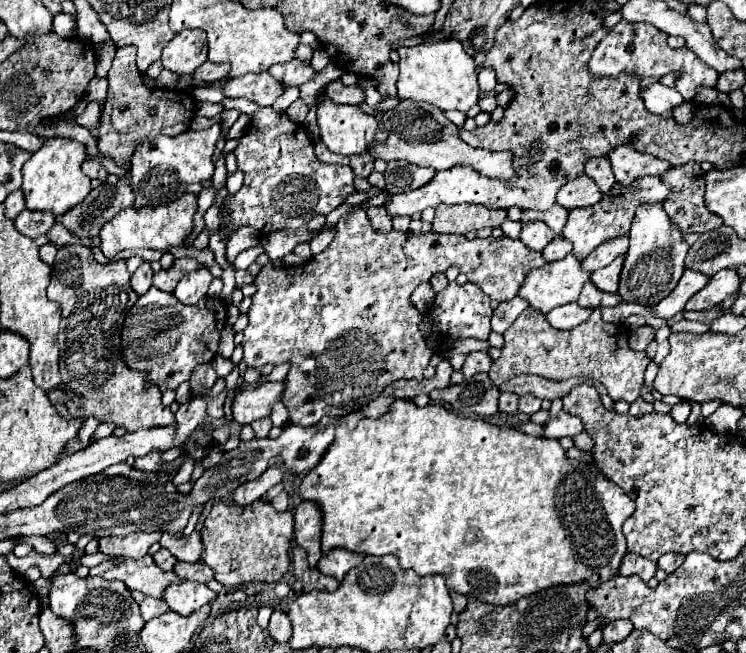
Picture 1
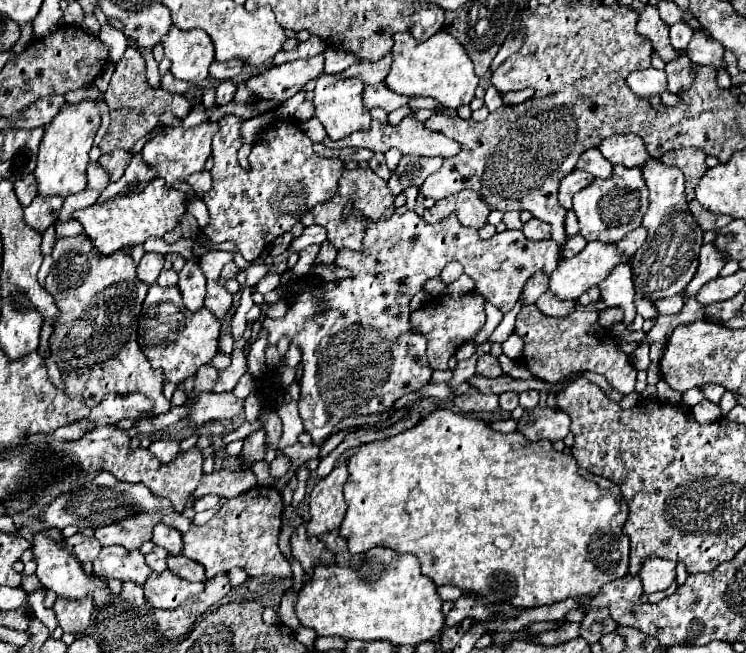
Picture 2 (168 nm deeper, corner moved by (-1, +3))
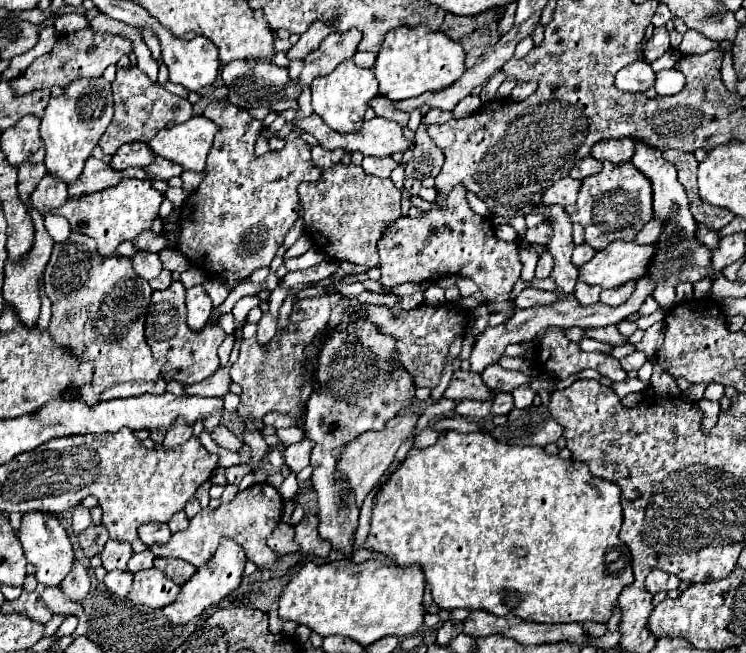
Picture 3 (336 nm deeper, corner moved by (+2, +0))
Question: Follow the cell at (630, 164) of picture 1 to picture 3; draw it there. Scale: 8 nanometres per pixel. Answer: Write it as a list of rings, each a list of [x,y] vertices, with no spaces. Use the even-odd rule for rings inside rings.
[[[619,138],[619,140],[601,140],[591,148],[595,160],[609,160],[609,162],[629,162],[635,150],[633,138]]]

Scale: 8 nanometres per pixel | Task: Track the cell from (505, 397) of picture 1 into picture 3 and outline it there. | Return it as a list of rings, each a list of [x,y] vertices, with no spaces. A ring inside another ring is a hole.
[[[497,394],[493,398],[493,408],[491,408],[491,414],[509,414],[513,410],[513,396],[511,394]]]

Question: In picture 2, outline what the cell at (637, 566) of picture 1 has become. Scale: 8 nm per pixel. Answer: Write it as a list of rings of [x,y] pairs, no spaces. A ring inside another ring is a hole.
[[[648,557],[642,567],[638,577],[642,579],[644,593],[656,593],[656,591],[666,591],[670,583],[676,577],[676,561],[670,559],[660,559],[660,557]]]

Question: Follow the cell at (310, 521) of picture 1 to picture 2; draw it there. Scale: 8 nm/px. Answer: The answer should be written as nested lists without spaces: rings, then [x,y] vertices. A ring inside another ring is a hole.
[[[342,455],[332,473],[320,479],[310,493],[310,515],[308,515],[308,537],[318,537],[336,529],[344,517],[344,497],[342,485],[348,479],[346,455]]]

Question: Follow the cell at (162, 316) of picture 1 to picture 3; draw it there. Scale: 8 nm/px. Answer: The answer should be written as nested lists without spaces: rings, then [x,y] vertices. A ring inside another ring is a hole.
[[[173,282],[167,290],[157,290],[151,296],[151,304],[145,320],[145,336],[147,344],[153,350],[155,358],[167,358],[163,370],[181,384],[195,384],[215,374],[219,368],[217,348],[221,346],[225,332],[221,328],[203,328],[203,332],[191,332],[187,326],[187,310],[185,310],[185,286],[181,282]]]

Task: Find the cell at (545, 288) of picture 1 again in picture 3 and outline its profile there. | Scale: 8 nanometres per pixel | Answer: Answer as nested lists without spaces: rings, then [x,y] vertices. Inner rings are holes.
[[[615,240],[579,268],[579,280],[601,288],[617,288],[631,280],[639,280],[647,274],[655,252],[655,244]]]

